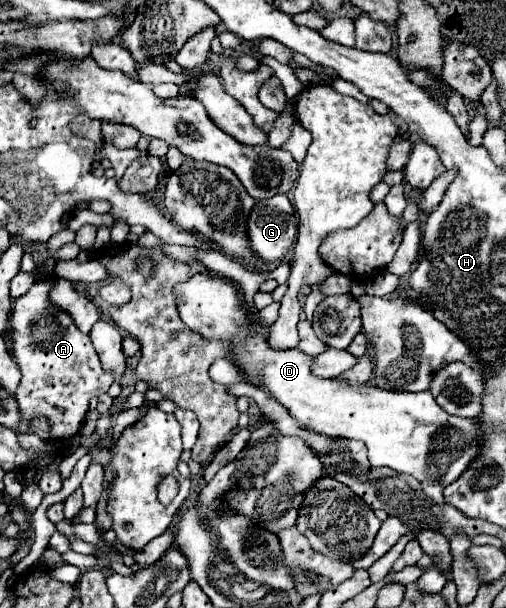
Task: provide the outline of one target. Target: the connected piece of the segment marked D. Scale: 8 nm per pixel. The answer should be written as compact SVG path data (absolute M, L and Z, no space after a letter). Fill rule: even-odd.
M197 272L189 280L177 284L173 290L175 290L173 294L177 300L179 318L185 322L185 326L191 328L193 332L197 332L203 340L229 342L231 360L235 362L239 372L243 372L245 376L257 378L259 388L267 390L279 404L283 404L289 410L291 418L301 428L307 428L307 430L313 430L319 434L327 434L333 438L341 436L341 438L353 438L353 440L365 442L369 456L371 456L371 464L389 466L389 468L395 468L397 472L411 474L413 478L419 480L423 494L433 504L439 504L439 506L445 504L443 502L443 488L447 484L451 484L451 480L457 480L459 472L463 472L463 468L467 468L467 464L477 456L479 430L475 428L475 420L449 416L447 412L443 412L443 408L439 408L439 404L435 404L429 390L415 392L415 394L411 394L411 392L389 392L389 390L375 388L371 384L351 386L347 380L315 378L315 374L311 372L311 364L315 358L301 352L299 348L289 348L289 350L271 348L267 342L269 328L259 322L257 314L247 310L247 302L241 298L239 288L235 284L227 282L225 278L215 278L211 274ZM445 426L455 428L455 440L453 438L451 440L433 440L433 436L439 430L443 430Z

